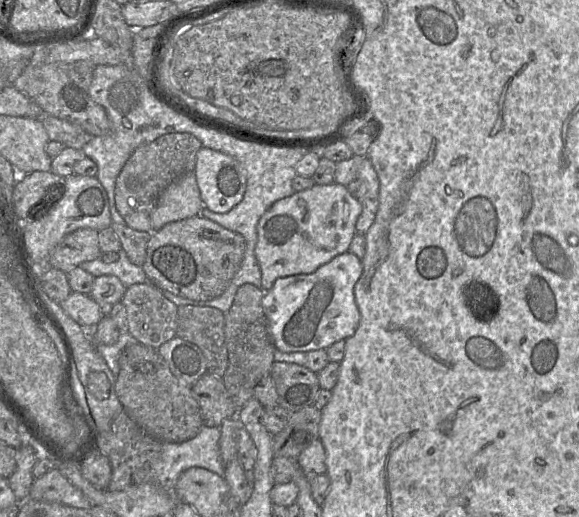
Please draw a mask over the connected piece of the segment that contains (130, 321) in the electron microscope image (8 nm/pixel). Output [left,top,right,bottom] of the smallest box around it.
[121,282,178,349]

